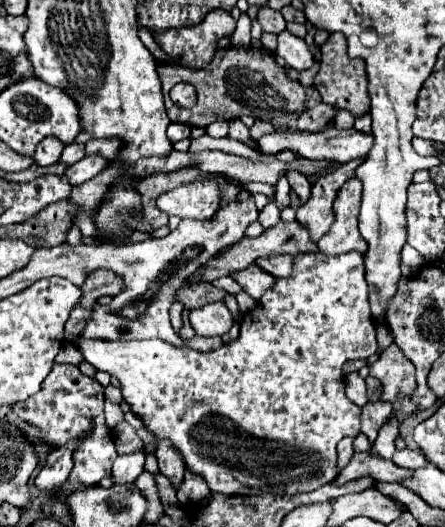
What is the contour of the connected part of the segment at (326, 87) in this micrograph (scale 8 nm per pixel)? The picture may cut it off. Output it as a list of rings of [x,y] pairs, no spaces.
[[[340,32],[330,34],[330,38],[322,44],[322,66],[314,78],[314,84],[324,102],[334,104],[338,108],[350,110],[354,116],[362,116],[370,110],[370,94],[366,90],[366,64],[364,60],[352,60],[348,56],[346,38]]]

